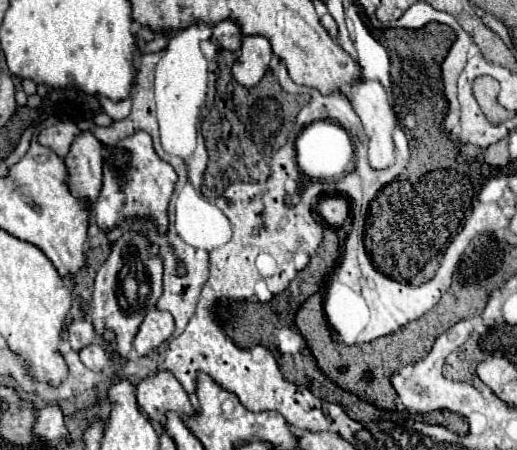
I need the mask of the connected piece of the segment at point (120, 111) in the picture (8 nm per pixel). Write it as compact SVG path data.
M131 95L123 101L111 101L109 97L99 97L101 101L101 107L103 111L111 117L111 119L123 119L129 115L129 109L131 109Z

